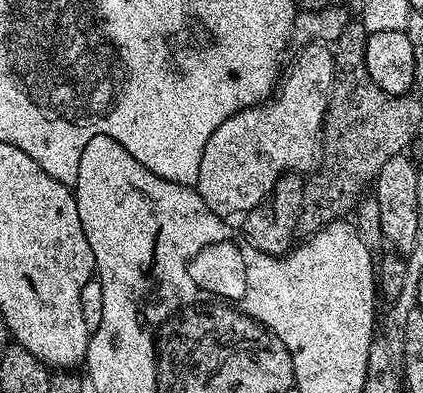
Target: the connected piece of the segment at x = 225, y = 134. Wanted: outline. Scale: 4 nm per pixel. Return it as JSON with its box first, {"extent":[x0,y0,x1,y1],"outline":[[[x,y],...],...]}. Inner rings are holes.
{"extent":[196,43,334,216],"outline":[[[313,43],[310,49],[304,49],[292,72],[283,74],[281,80],[277,106],[263,111],[238,112],[229,123],[220,125],[216,133],[208,137],[208,145],[204,145],[196,190],[208,209],[218,215],[241,216],[252,210],[266,200],[281,175],[309,172],[319,158],[322,122],[334,80],[333,50]]]}

